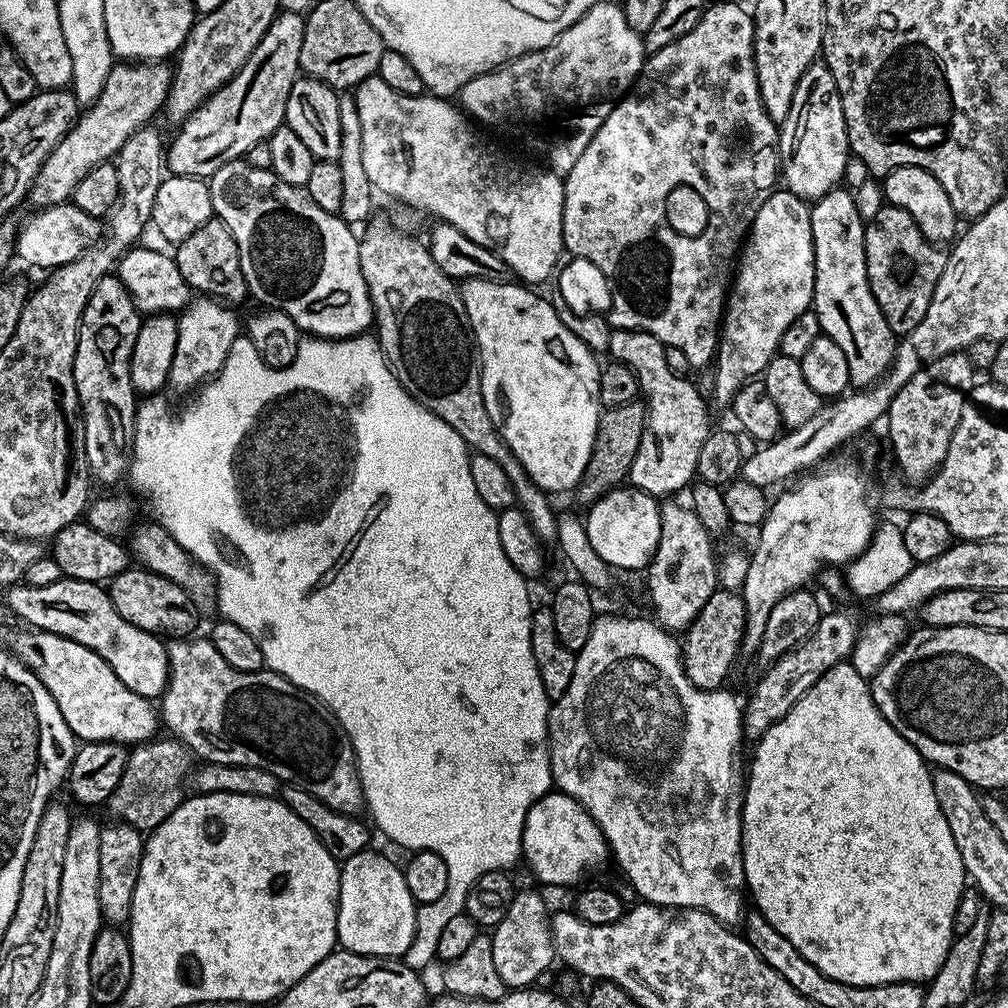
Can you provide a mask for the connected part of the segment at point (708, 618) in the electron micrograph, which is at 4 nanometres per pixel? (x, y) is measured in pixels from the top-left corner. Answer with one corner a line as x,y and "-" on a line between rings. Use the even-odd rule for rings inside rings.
717,590
714,595
698,610
698,618
683,633
682,655
686,678
707,692
714,692
725,687
728,675
736,664
736,656
741,655
740,644
744,640
746,606
739,591
724,592

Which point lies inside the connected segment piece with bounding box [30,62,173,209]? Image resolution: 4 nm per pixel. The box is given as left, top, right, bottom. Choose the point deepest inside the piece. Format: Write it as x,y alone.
134,92

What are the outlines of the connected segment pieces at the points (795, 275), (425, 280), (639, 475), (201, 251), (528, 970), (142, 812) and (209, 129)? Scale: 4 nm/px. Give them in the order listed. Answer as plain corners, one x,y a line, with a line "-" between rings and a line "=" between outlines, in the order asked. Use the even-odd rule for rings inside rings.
787,190
773,191
772,196
766,198
766,202
762,202
751,228
748,229
747,237
742,244
742,251
738,256
738,267
735,269
734,279
730,284
722,317
720,339
714,357
716,381
712,384
712,392
716,395
718,403
724,406
731,405
736,391
749,380
763,373
768,363
772,361
772,357
780,351
782,334
786,334
788,327
803,312
811,309
813,294
814,246
810,230
809,205
=
373,219
363,229
359,237
360,249
358,262
362,266
362,278
366,278
368,293
372,299
374,332
380,342
380,349
388,359
388,367
398,378
400,385
426,406
446,426
454,426
458,434
468,443
473,453
481,452
488,460
493,460
504,471
512,492
516,495
515,503
526,514
530,526
541,542
556,539
557,509
552,509
549,493
544,492
526,474
526,470
514,458
514,454
501,438
500,431
494,426
482,398
482,378
480,377
480,357
476,347
476,335
472,332
466,306
460,297
457,281
451,280
434,262
427,243
423,239
415,240
404,232
399,232
392,224
384,220
=
612,328
607,355
613,361
626,365
638,378
640,396
646,405
642,442
634,454
632,465
628,471
631,487
640,492
646,492
653,498
675,497
677,495
675,492
682,491
684,487
685,491
696,476
698,454
702,454
702,442
706,442
710,431
708,404
700,397
699,390
691,384
691,379
688,376
679,376
674,374
674,370
670,370
670,366
666,362
666,345
658,338
654,338
654,334
629,328
-
692,408
696,408
696,421
692,421
=
215,218
208,220
190,238
175,245
174,259
182,278
193,293
215,298
229,306
240,306
249,299
248,283
240,269
240,251
238,242
234,242
234,234
228,227
=
517,891
514,902
510,902
510,910
506,910
506,918
491,929
490,935
494,946
494,967
498,969
498,978
502,978
505,989
533,987
536,979
554,964
550,907
536,892
=
167,738
168,740
160,739
146,740
143,744
135,745
129,751
128,761
122,772
122,778
119,779
117,786
114,787
113,793
110,794
106,803
106,809
112,815
109,817
134,826
145,834
151,834
157,826
162,822
166,822
166,818
170,818
170,814
178,807
180,801
185,799
186,791
184,792
184,784
186,788
186,781
194,768
194,757
185,744
181,744
175,738
=
281,11
266,30
262,42
250,54
248,61
234,79
223,84
213,92
191,116
179,127
176,138
166,148
166,168
173,176
199,176
211,178
226,162
247,157
250,146
265,143
268,137
285,123
286,102
290,90
298,79
300,72
300,55
302,54
302,34
304,33
304,16
301,13

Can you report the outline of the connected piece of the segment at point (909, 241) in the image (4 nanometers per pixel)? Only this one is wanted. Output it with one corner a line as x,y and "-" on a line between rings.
883,206
872,221
865,223
864,245
870,290
890,330
897,334
914,330
914,326
926,318
934,286
938,286
938,278
942,278
942,270
948,261
945,249
931,244
906,210
891,206

